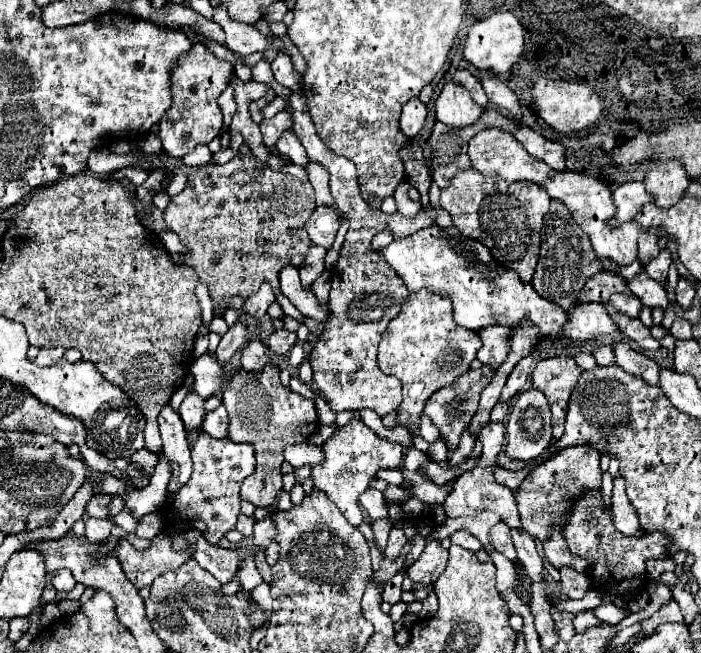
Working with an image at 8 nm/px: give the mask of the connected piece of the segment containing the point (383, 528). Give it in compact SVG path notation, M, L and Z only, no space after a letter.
M380 518L380 520L374 520L372 524L372 530L374 530L374 536L376 536L376 544L380 550L386 548L386 540L388 540L388 532L390 528L394 526L394 522L390 518Z

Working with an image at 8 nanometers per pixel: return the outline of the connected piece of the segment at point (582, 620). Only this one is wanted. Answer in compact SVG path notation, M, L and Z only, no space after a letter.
M580 612L576 614L574 618L574 628L576 632L586 632L590 626L596 626L596 624L602 624L600 620L596 620L596 616L592 612Z

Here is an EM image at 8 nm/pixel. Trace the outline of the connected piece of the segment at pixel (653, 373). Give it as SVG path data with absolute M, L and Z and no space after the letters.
M616 342L612 348L614 356L616 356L616 364L620 368L624 368L630 374L636 374L640 378L644 378L648 384L656 386L658 384L658 374L660 374L660 366L650 360L648 356L632 350L626 342Z

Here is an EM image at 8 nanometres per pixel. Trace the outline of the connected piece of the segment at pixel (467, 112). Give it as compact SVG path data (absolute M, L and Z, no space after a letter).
M448 82L436 100L436 118L450 128L464 128L478 122L482 106L476 106L468 90L458 88L458 84Z

